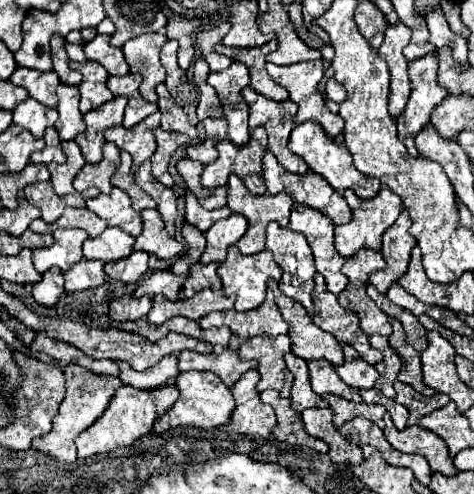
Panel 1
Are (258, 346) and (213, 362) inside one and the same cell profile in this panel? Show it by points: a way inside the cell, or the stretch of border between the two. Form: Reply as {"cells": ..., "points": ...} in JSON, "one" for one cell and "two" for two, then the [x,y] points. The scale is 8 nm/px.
{"cells":"two","points":[[238,351],[239,355],[242,358],[244,358],[244,360],[255,360],[256,362],[258,362],[257,370]]}

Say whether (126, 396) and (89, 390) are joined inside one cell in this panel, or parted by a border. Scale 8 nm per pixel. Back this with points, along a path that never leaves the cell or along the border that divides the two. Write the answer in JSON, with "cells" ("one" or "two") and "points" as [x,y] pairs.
{"cells":"two","points":[[75,443],[79,433],[82,433],[87,427],[98,421],[99,417],[103,416],[107,407],[111,404],[117,389],[124,384]]}

